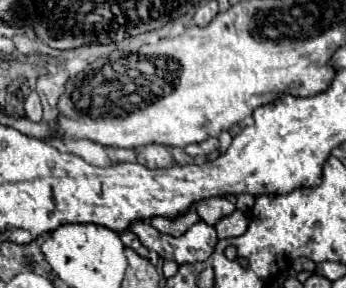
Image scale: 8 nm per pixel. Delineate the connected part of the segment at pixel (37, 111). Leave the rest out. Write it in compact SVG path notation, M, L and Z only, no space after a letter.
M31 93L27 99L25 99L25 115L27 119L39 123L41 117L43 117L43 107L41 107L41 101L39 101L39 95L37 93Z

